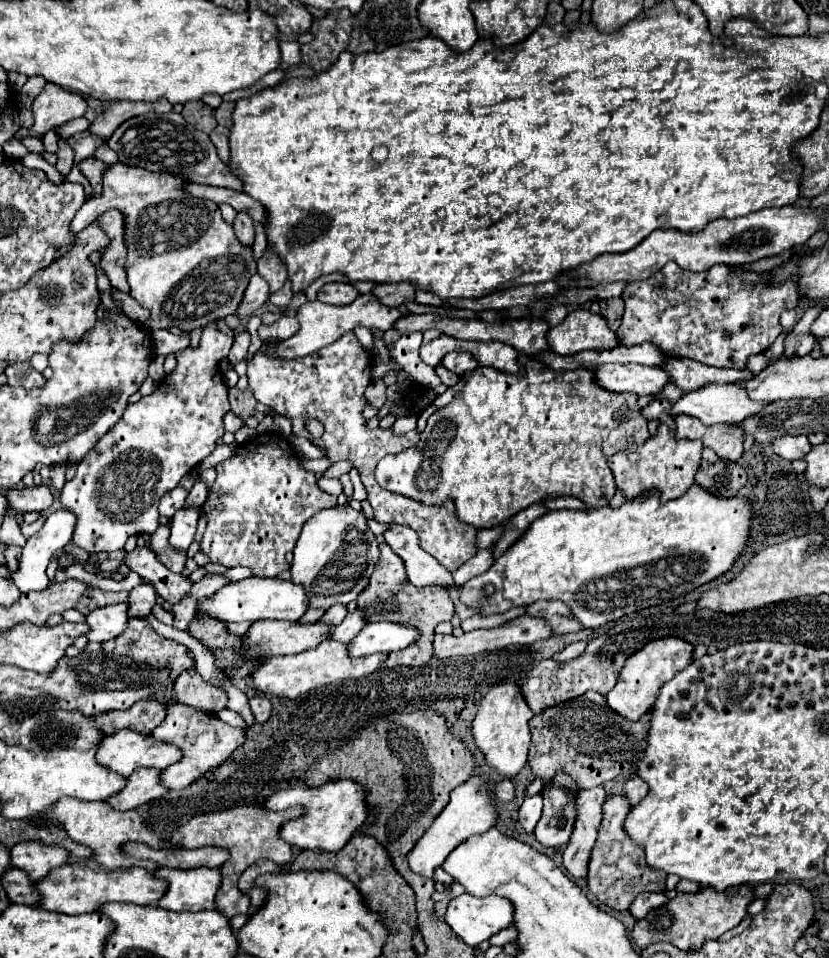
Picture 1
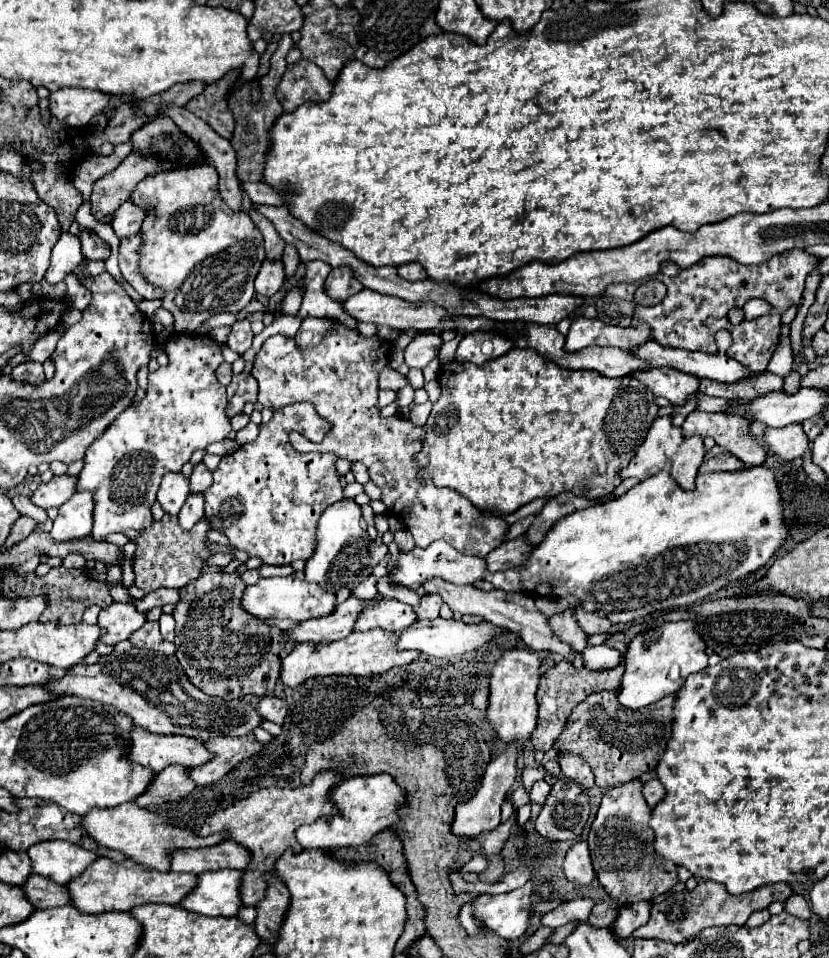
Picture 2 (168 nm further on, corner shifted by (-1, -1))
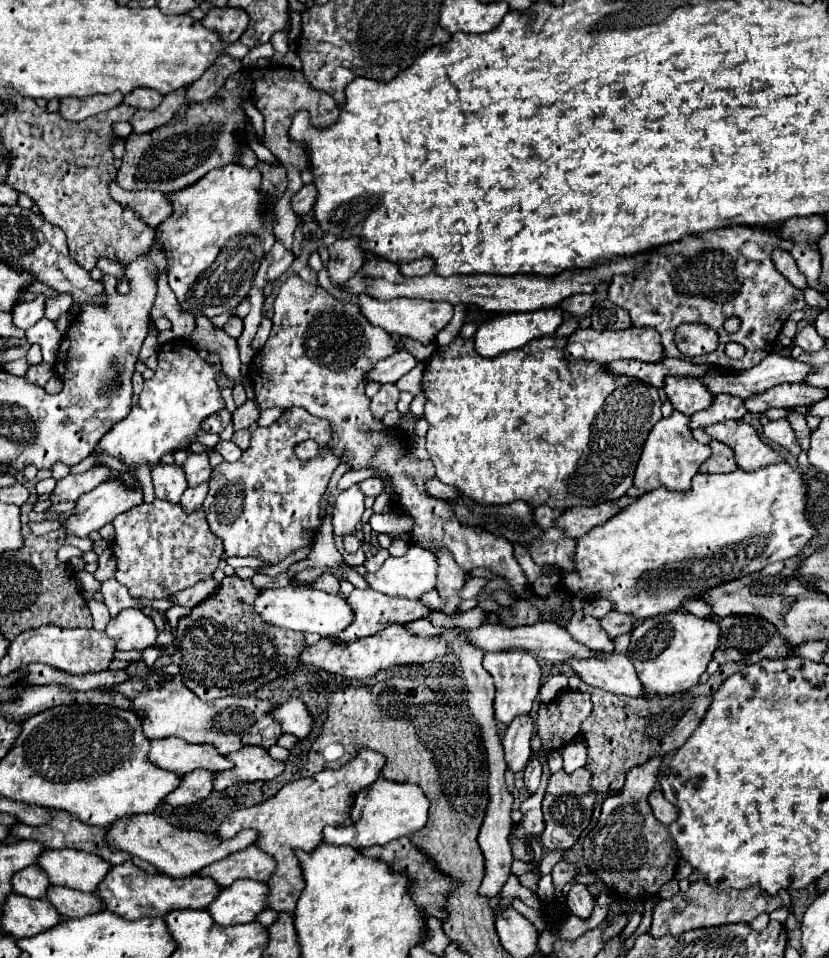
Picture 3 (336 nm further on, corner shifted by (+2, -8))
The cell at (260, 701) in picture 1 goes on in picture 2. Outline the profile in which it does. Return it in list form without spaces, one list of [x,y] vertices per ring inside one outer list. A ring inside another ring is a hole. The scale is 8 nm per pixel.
[[[265,696],[265,698],[261,698],[257,710],[263,718],[267,718],[275,724],[283,724],[287,710],[289,710],[289,704],[283,698],[277,698],[277,696]]]

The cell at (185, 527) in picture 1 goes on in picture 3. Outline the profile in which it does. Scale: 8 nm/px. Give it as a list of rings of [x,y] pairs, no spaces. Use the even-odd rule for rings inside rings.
[[[204,483],[204,485],[198,485],[198,487],[188,487],[188,489],[184,491],[184,495],[182,495],[182,501],[180,501],[182,509],[184,509],[186,513],[194,513],[196,509],[202,507],[206,493],[208,493],[208,485],[206,485],[206,483]]]

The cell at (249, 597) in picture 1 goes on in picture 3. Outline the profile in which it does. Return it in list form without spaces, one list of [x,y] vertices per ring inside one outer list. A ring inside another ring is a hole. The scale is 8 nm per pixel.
[[[286,585],[280,589],[264,589],[254,601],[254,609],[260,615],[262,621],[282,627],[282,629],[292,629],[292,631],[310,631],[318,635],[336,635],[348,623],[352,621],[352,609],[348,609],[348,603],[344,597],[328,595],[320,589],[306,587],[306,585]]]

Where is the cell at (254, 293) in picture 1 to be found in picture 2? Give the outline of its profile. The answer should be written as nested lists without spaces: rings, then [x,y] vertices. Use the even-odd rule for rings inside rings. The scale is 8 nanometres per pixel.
[[[265,260],[257,278],[255,278],[255,292],[261,296],[273,296],[285,280],[285,268],[281,260]]]

